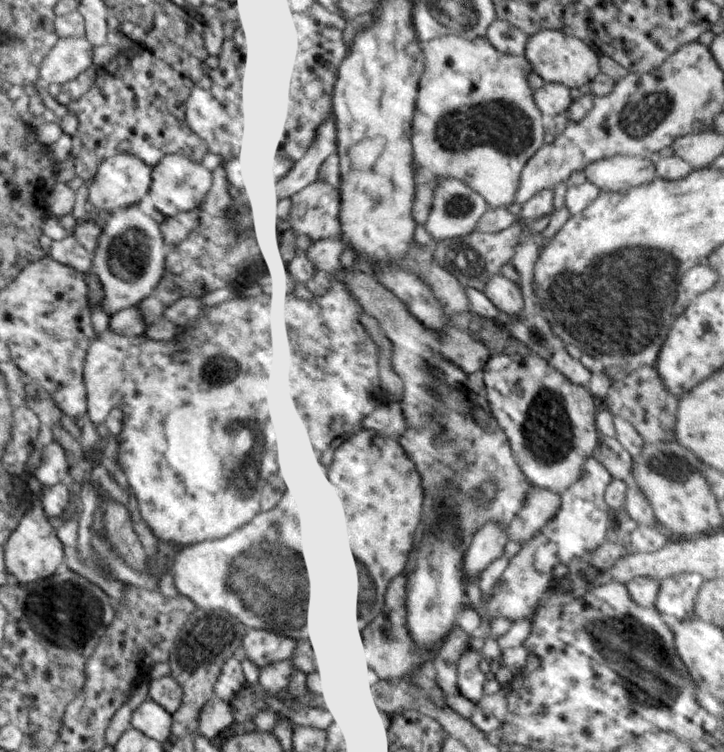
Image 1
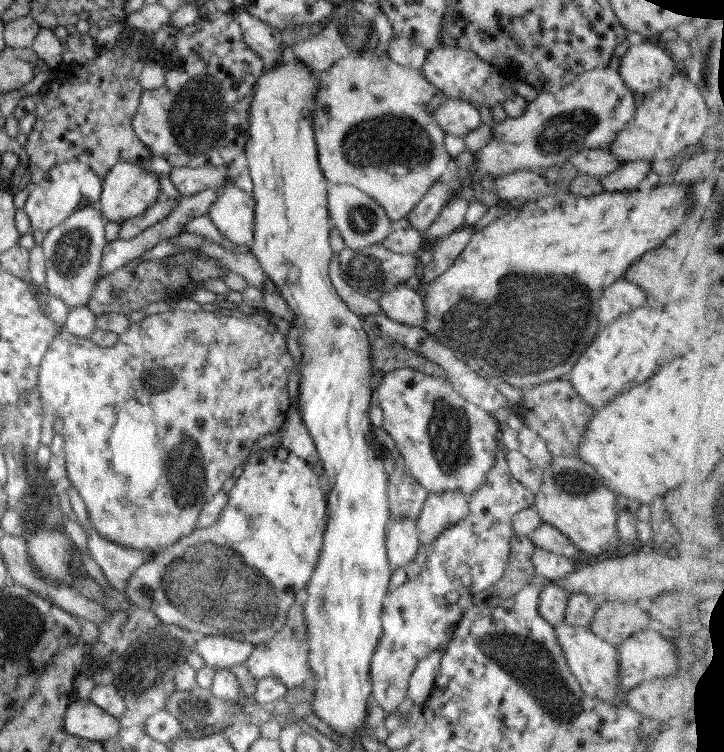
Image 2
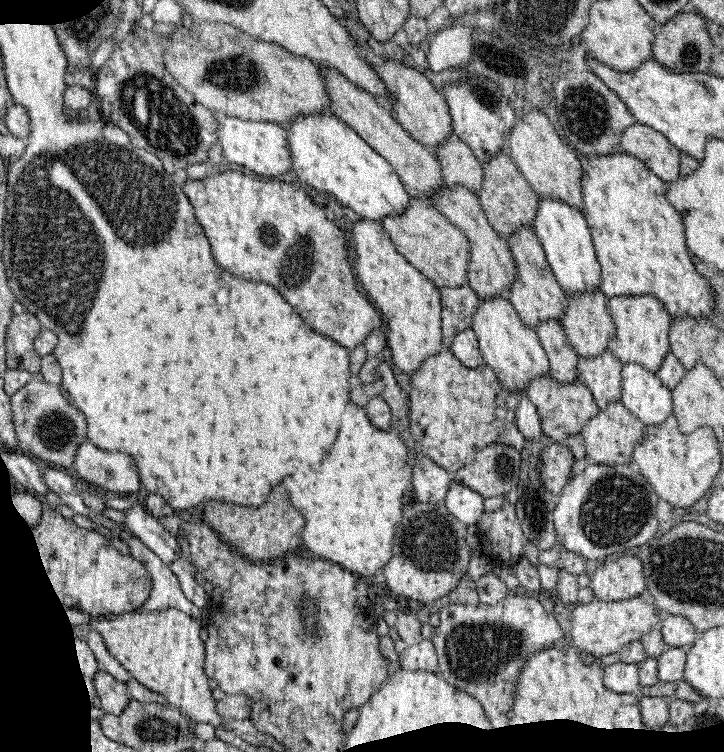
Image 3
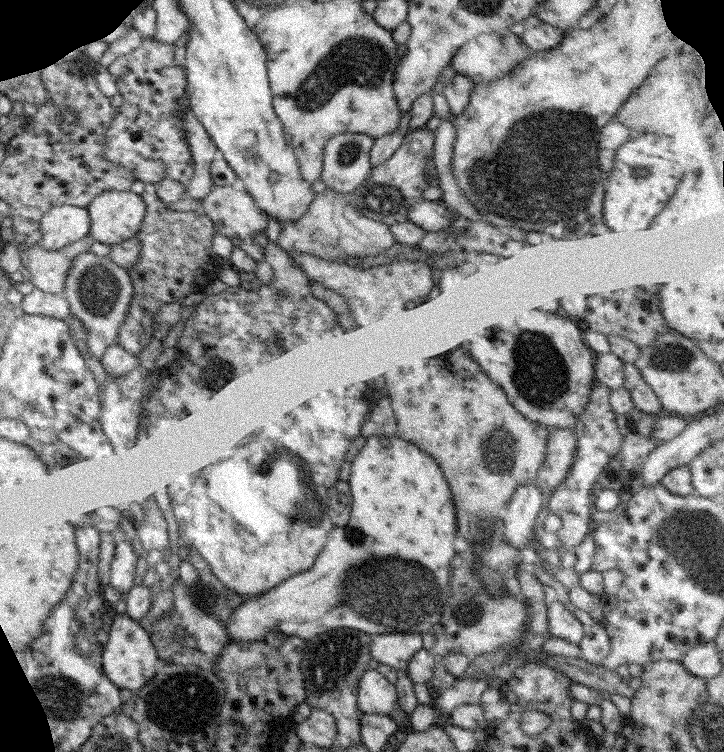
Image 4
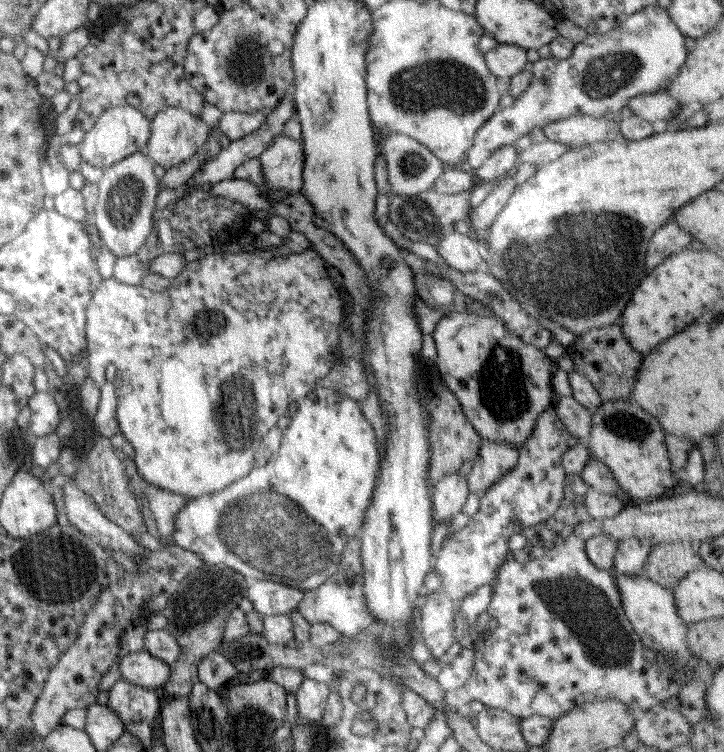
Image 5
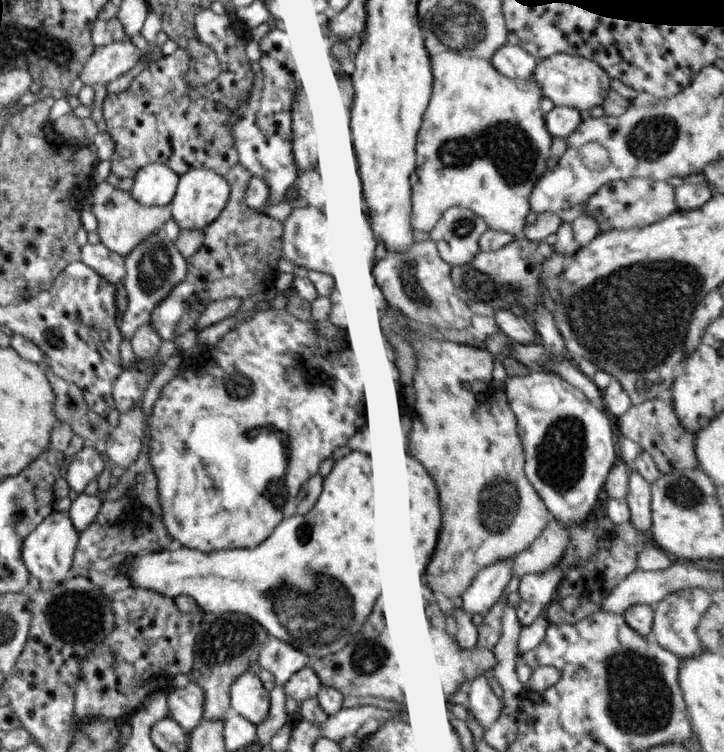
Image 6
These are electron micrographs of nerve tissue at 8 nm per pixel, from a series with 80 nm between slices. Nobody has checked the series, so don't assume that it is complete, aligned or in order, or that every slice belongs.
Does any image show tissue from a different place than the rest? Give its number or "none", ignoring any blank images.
3

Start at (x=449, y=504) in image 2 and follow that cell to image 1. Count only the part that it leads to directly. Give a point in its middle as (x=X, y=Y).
(x=541, y=505)

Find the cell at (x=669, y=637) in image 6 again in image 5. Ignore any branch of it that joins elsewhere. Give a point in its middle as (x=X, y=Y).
(x=632, y=555)

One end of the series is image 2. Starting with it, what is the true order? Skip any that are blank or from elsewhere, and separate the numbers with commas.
2, 5, 1, 4, 6

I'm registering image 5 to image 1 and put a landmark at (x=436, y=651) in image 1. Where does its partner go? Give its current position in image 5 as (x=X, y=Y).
(x=401, y=611)

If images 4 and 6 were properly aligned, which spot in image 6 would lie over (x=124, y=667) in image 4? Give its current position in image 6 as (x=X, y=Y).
(x=40, y=557)

